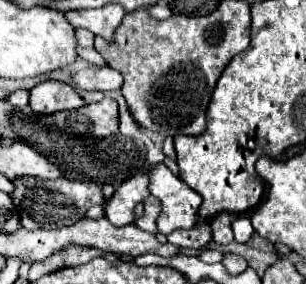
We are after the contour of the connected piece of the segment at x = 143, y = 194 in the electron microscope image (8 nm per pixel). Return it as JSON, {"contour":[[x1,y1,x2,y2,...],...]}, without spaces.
{"contour":[[145,173,123,181,121,187,115,191,115,195,105,205,107,219,115,227,131,225,135,221,135,205,143,203,149,195,151,195,149,193,149,177]]}

